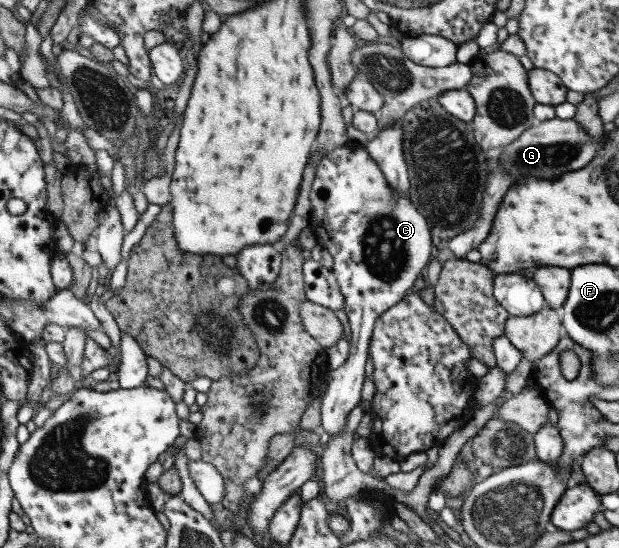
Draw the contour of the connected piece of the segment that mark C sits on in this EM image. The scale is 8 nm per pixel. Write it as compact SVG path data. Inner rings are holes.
M344 144L330 149L318 162L308 194L308 227L316 238L317 248L330 254L338 291L344 299L344 314L351 339L348 356L342 366L327 372L327 389L320 400L320 428L329 435L343 431L345 418L360 403L369 338L376 318L397 304L412 288L416 276L432 259L431 235L424 217L415 209L407 194L395 191L386 181L373 158L359 145Z

